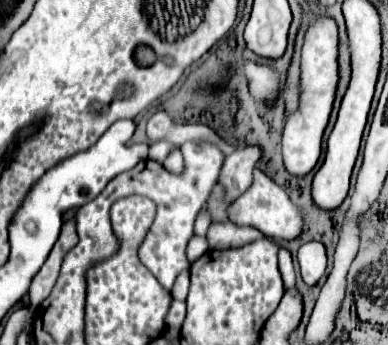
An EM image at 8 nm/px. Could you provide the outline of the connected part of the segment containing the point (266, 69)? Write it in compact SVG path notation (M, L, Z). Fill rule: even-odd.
M244 60L242 70L248 76L252 98L272 104L278 96L278 74L272 70L272 66L270 64L254 64L254 62Z

